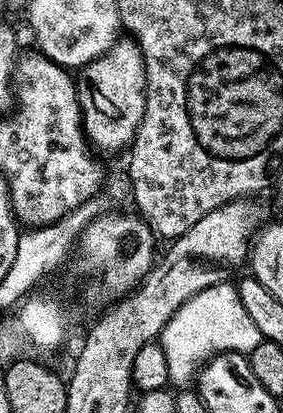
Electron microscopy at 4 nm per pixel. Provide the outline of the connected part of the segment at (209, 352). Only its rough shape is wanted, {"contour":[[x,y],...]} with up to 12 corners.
{"contour":[[232,283],[191,298],[159,343],[170,383],[223,352],[248,354],[263,330]]}

